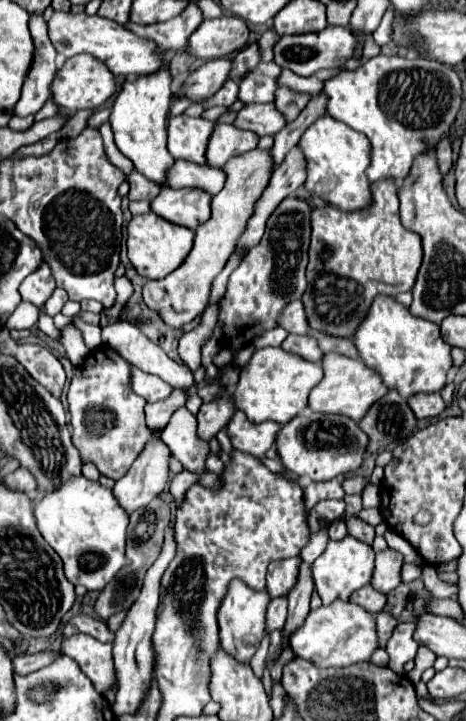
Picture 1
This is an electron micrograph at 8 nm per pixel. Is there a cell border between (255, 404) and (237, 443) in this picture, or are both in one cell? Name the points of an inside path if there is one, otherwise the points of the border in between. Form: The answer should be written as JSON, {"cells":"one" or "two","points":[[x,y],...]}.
{"cells":"two","points":[[235,410],[244,412],[245,416],[248,416],[252,423],[275,421],[283,426]]}

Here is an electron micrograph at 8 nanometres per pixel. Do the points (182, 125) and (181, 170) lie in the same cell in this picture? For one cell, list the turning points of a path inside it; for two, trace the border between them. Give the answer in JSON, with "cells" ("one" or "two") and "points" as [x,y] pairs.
{"cells":"two","points":[[176,159],[193,161],[198,165],[207,164]]}

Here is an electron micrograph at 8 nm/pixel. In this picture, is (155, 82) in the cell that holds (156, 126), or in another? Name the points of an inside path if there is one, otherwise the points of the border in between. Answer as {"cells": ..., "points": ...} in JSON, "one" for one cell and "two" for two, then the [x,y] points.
{"cells":"one","points":[[159,106]]}

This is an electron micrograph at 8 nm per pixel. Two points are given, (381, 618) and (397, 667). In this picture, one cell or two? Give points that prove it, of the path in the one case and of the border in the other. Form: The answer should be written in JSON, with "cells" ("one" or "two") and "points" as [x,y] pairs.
{"cells":"two","points":[[385,649],[388,639],[390,639],[390,637],[392,636],[392,631],[394,631],[396,625],[398,625],[399,622]]}

